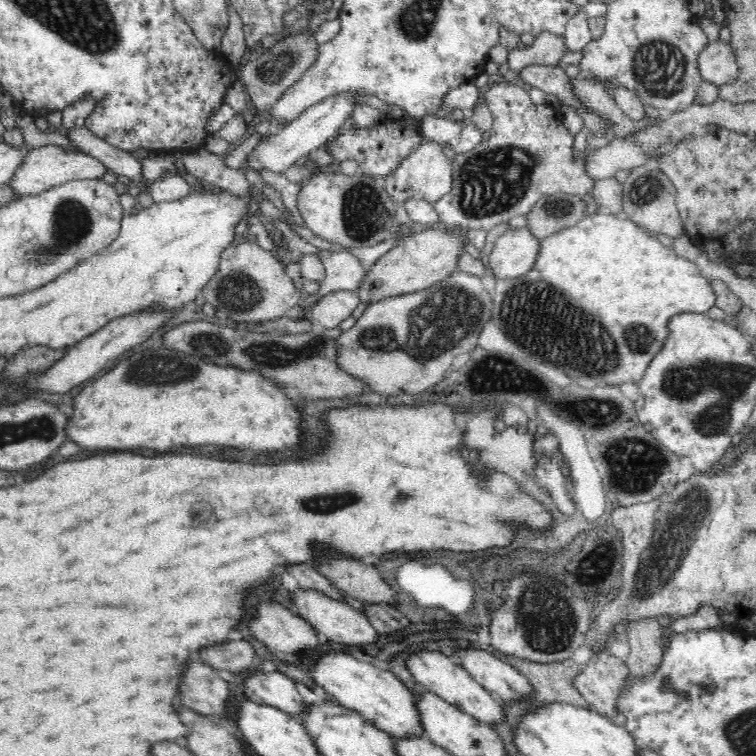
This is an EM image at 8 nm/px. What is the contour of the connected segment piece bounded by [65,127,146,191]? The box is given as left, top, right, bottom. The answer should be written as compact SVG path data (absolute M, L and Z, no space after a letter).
M85 127L65 131L67 137L84 153L97 158L108 170L116 175L128 176L141 191L146 191L146 181L142 175L142 163L128 151L108 144Z

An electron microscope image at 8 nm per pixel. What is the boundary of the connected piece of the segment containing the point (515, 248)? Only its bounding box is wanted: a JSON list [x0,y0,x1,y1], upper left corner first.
[490,227,539,278]

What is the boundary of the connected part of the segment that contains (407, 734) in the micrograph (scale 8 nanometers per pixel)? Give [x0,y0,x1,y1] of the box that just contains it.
[310,650,424,739]

